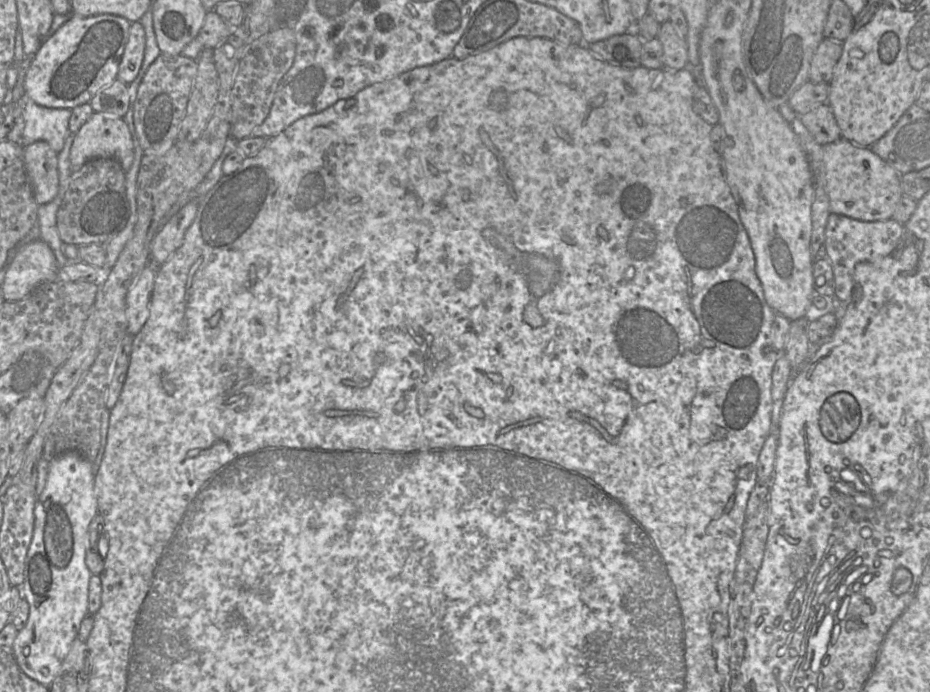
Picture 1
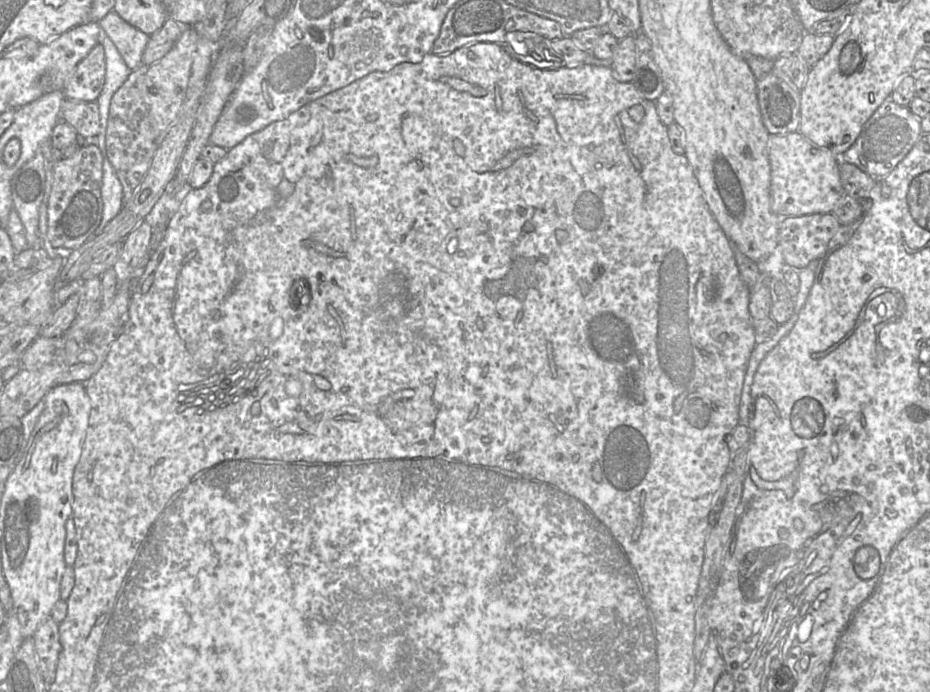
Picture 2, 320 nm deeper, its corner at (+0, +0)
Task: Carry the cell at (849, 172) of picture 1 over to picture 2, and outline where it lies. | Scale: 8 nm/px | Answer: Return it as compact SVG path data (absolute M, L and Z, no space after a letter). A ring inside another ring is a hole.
M800 132L770 134L768 155L771 168L771 206L779 217L831 213L846 195L840 179L839 158Z

